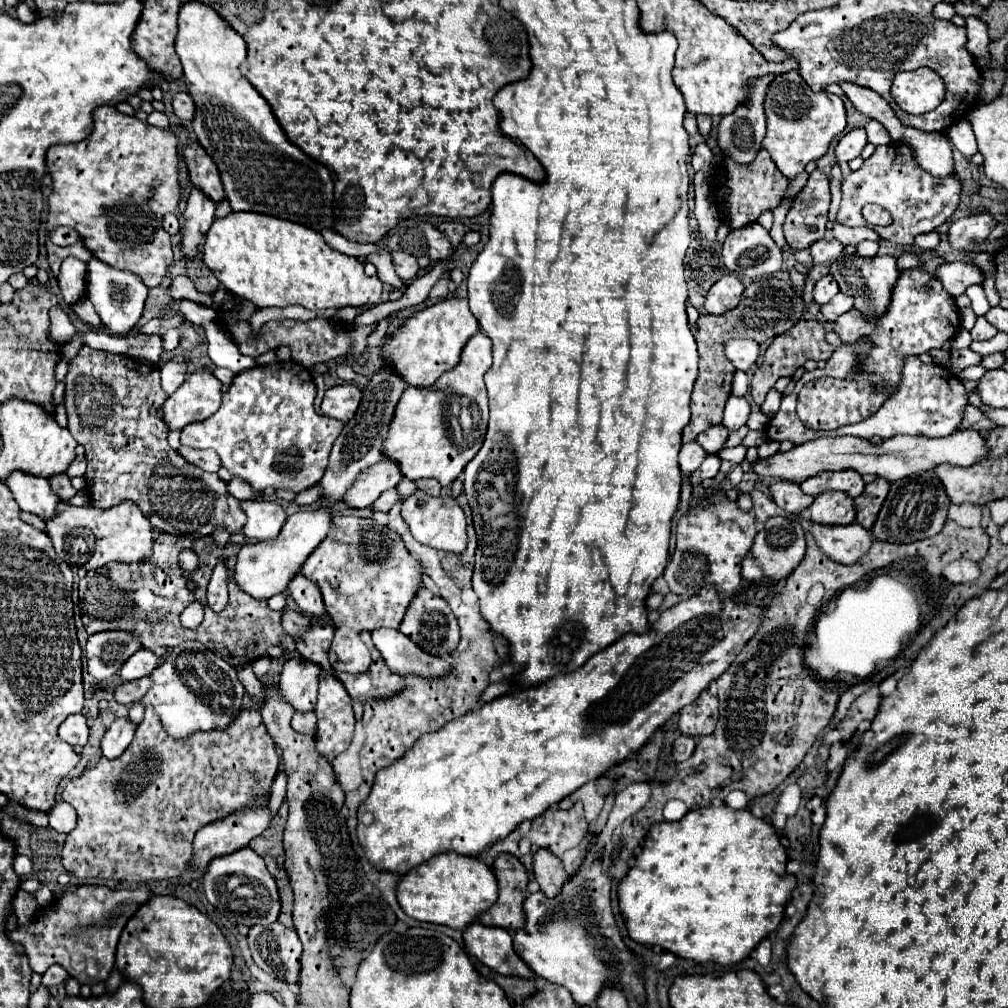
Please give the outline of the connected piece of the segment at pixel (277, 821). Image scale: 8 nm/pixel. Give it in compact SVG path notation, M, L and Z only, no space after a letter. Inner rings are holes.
M282 801L276 817L270 823L270 827L260 837L252 839L250 849L254 849L266 861L268 871L276 879L276 885L278 885L278 891L280 891L280 905L282 905L278 921L284 927L294 929L294 923L292 923L294 897L292 897L292 887L288 883L288 875L286 875L286 869L284 869L284 847L282 847L282 835L284 835L286 819L288 819L288 803Z

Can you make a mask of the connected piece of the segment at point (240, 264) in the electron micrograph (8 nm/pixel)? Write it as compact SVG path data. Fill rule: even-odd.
M232 211L226 217L218 217L206 233L202 259L208 269L214 271L216 279L226 285L228 291L240 295L240 299L252 301L258 307L302 305L306 309L318 311L328 307L358 307L380 303L382 281L378 279L378 275L368 277L364 273L364 263L358 257L350 257L330 249L318 231L286 219L276 219L272 215L256 215L254 211Z

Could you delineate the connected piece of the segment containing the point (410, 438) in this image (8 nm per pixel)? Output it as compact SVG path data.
M482 331L474 335L462 351L460 363L446 371L432 387L408 387L392 419L388 439L384 441L384 455L400 463L404 477L416 481L420 477L434 477L442 487L450 485L466 467L466 463L480 451L484 435L488 431L488 397L484 387L484 375L492 367L492 341Z

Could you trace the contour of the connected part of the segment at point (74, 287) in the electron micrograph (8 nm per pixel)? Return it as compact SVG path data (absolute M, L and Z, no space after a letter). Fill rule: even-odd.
M68 257L62 263L58 285L68 305L74 305L76 301L80 301L86 295L86 263L76 257Z

